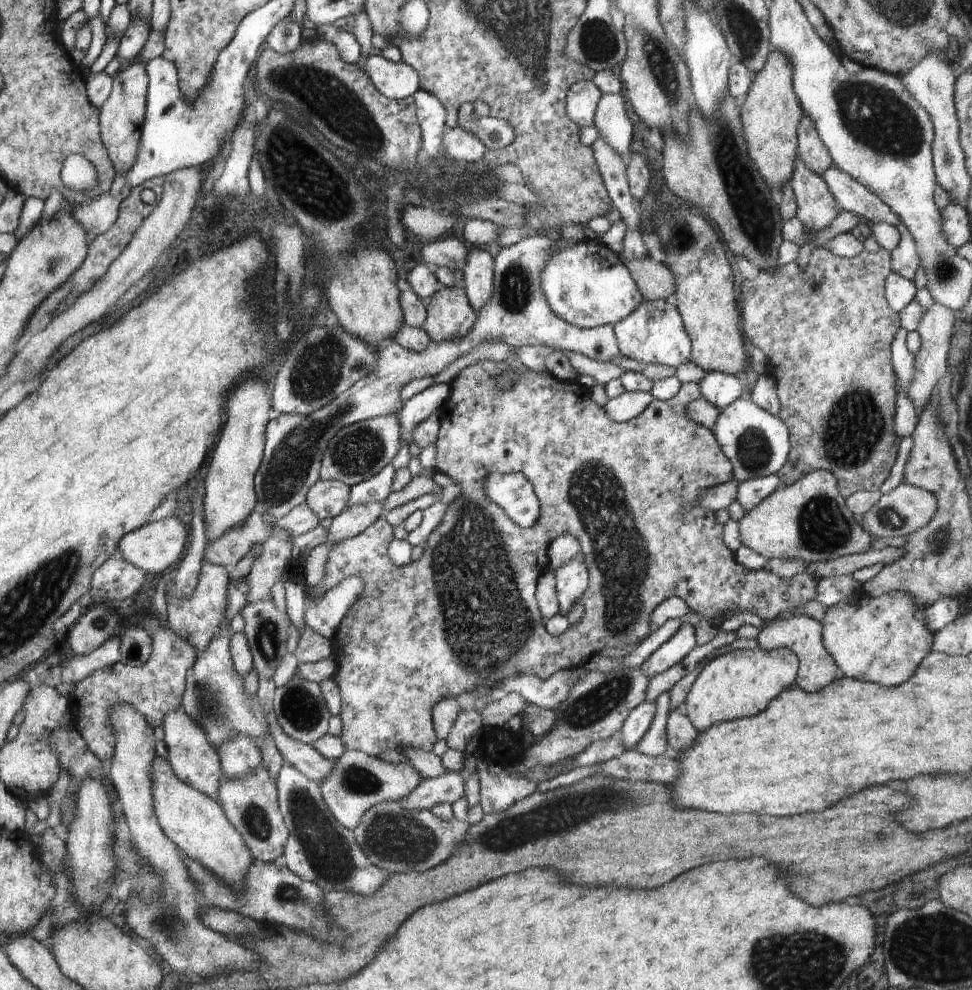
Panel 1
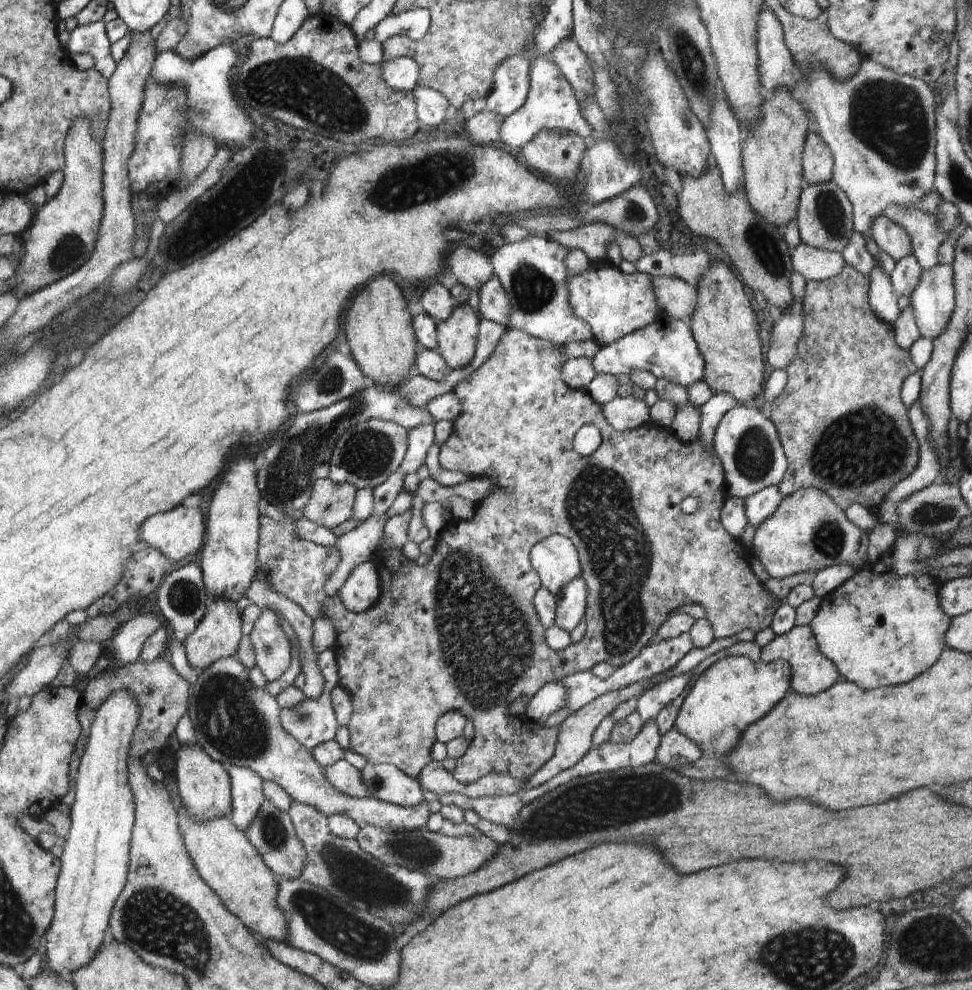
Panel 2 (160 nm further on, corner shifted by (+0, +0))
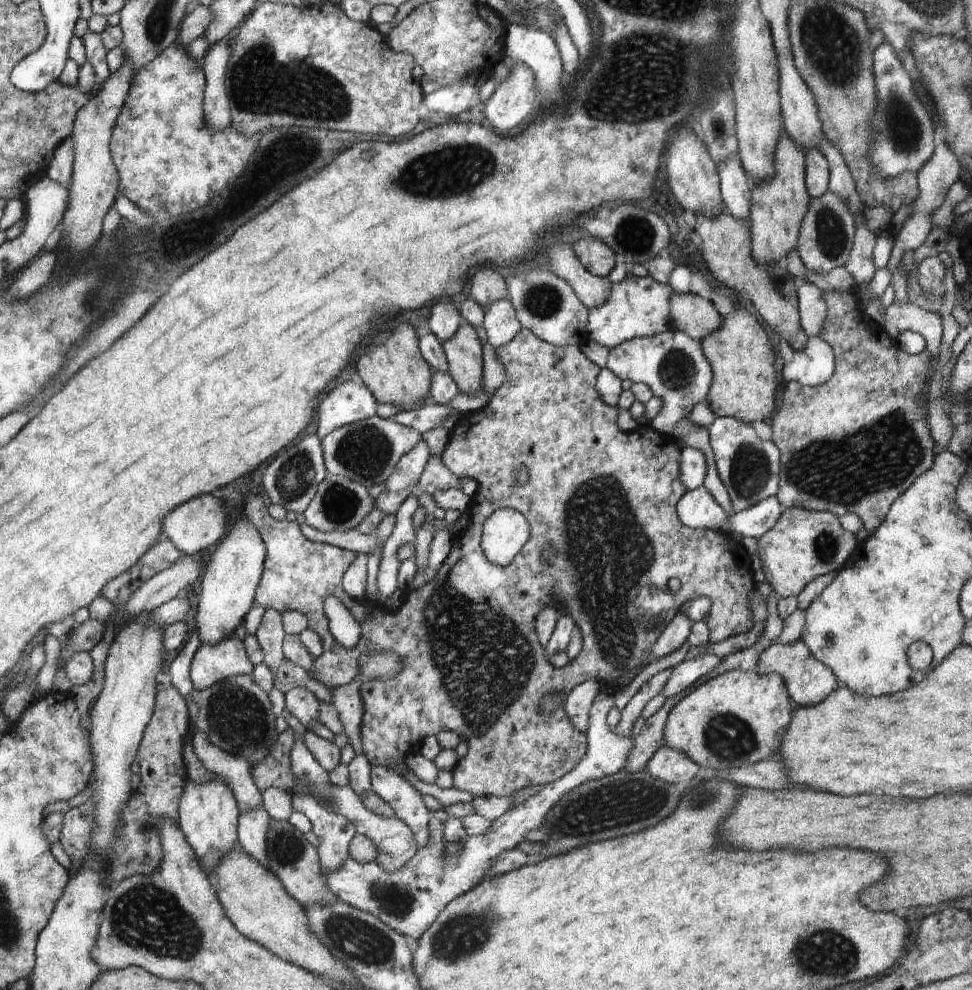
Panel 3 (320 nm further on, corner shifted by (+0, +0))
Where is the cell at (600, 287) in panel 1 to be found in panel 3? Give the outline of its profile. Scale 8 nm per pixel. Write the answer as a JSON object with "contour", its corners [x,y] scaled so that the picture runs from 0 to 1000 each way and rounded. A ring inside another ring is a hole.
{"contour":[[[669,277],[665,280],[650,278],[629,288],[629,301],[617,311],[606,313],[604,343],[611,343],[629,353],[649,341],[667,341],[691,333],[689,300],[692,293],[689,288],[675,285]]]}

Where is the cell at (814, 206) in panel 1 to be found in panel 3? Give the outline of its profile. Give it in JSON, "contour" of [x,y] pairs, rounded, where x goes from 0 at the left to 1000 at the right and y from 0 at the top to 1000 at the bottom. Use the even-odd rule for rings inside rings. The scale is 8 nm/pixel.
{"contour":[[[853,192],[845,199],[834,201],[831,214],[825,221],[820,242],[820,258],[829,272],[840,277],[856,276],[862,270],[868,270],[872,263],[880,239],[880,222],[870,210],[867,202]]]}

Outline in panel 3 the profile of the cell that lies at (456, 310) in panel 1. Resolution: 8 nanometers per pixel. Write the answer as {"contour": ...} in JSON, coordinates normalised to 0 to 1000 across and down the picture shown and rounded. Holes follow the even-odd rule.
{"contour":[[[478,325],[455,349],[460,360],[461,377],[470,388],[472,396],[487,401],[492,399],[498,387],[496,348],[490,332]]]}

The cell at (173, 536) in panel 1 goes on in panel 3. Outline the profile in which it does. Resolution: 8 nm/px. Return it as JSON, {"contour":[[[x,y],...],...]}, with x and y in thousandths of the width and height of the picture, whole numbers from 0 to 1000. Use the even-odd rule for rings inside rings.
{"contour":[[[212,498],[210,501],[197,503],[191,509],[177,514],[177,517],[168,523],[166,532],[168,538],[179,548],[179,552],[183,553],[185,558],[199,561],[220,552],[230,538],[235,537],[233,531],[235,527],[236,521],[233,519],[228,505],[217,498]]]}

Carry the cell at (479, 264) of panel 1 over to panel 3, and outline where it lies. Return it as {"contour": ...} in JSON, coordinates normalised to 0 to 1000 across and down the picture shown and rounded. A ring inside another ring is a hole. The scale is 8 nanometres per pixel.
{"contour":[[[524,302],[510,304],[498,313],[497,330],[501,335],[501,345],[509,353],[525,345],[538,331]]]}

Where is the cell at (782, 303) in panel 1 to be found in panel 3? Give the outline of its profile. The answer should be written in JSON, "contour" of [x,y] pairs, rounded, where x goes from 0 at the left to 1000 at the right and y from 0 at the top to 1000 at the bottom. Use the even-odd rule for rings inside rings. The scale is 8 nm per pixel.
{"contour":[[[856,294],[853,296],[848,296],[848,303],[851,307],[851,322],[849,323],[849,328],[846,330],[844,341],[851,345],[854,348],[854,352],[857,354],[858,360],[859,360],[859,375],[856,379],[856,382],[852,384],[852,386],[849,386],[848,388],[845,388],[844,390],[834,391],[833,389],[823,389],[819,385],[812,385],[808,394],[807,394],[807,407],[806,410],[802,408],[802,414],[797,415],[797,417],[793,420],[790,427],[794,431],[795,434],[795,444],[794,446],[800,452],[800,455],[802,456],[802,467],[803,467],[803,474],[801,477],[801,496],[800,499],[797,501],[801,506],[802,509],[805,509],[806,512],[809,514],[815,513],[815,512],[823,512],[832,516],[844,516],[847,518],[856,518],[859,519],[862,523],[864,523],[866,520],[872,519],[872,518],[879,518],[885,525],[887,526],[888,533],[891,533],[895,538],[898,535],[901,535],[905,529],[907,529],[908,523],[912,521],[912,518],[914,517],[914,514],[918,511],[919,507],[929,498],[938,491],[938,488],[945,482],[949,481],[956,473],[959,473],[960,467],[962,466],[962,461],[965,457],[963,446],[961,446],[957,433],[955,432],[954,427],[954,420],[951,417],[951,410],[954,410],[953,407],[949,407],[954,402],[954,397],[956,396],[956,392],[954,391],[954,387],[957,383],[957,357],[951,353],[947,358],[943,359],[937,359],[933,356],[930,356],[924,347],[924,344],[922,342],[919,342],[914,338],[913,335],[909,334],[909,332],[904,329],[902,326],[897,324],[895,321],[893,321],[889,315],[885,313],[885,308],[883,305],[883,301],[881,297],[874,297],[874,298],[867,298],[863,295]]]}

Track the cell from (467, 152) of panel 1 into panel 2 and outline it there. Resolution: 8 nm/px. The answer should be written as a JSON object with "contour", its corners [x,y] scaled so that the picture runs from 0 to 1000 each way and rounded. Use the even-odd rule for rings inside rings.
{"contour":[[[498,109],[478,123],[478,133],[490,146],[508,145],[515,141],[515,127],[521,118]]]}

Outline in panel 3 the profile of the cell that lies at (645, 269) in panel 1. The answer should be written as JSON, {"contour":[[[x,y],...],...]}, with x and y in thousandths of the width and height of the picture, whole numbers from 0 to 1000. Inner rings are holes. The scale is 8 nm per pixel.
{"contour":[[[708,296],[689,300],[691,332],[703,335],[715,344],[724,344],[742,331],[744,319],[728,302]]]}

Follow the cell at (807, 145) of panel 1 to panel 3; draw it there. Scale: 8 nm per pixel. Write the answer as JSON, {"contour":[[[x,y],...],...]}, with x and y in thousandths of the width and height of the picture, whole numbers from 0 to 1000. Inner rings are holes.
{"contour":[[[846,152],[831,153],[828,156],[828,189],[834,201],[852,194],[853,178],[853,166]]]}

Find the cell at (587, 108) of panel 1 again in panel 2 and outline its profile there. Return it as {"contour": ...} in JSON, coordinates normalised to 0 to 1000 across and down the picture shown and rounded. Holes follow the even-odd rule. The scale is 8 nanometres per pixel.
{"contour":[[[580,38],[574,42],[566,53],[566,58],[588,86],[597,107],[605,96],[612,98],[608,65],[590,38]]]}

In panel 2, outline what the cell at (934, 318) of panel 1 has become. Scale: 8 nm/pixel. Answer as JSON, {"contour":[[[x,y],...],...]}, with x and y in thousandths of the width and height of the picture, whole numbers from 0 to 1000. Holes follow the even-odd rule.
{"contour":[[[965,266],[950,273],[935,307],[947,337],[961,343],[977,323],[981,308],[980,269]]]}

